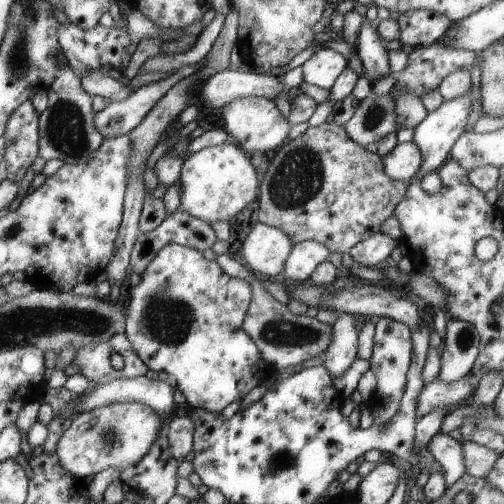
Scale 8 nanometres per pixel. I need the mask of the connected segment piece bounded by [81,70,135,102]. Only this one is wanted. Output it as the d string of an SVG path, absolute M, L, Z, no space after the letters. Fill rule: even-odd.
M96 70L86 72L81 78L84 90L91 95L102 96L108 102L118 102L128 98L135 90L129 88L129 84L114 80L109 76L102 76Z

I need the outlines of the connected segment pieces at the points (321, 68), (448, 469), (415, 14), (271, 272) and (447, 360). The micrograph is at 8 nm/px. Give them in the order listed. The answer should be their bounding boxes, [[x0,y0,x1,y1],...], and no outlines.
[[302,48,348,89],[427,432,466,489],[397,9,452,48],[242,222,292,278],[437,317,480,384]]

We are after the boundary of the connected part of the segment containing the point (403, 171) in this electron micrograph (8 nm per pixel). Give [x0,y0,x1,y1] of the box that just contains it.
[382,142,422,182]

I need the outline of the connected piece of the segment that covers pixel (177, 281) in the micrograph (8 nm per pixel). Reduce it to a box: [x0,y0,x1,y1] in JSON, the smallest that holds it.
[123,244,278,412]

